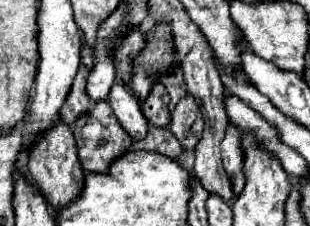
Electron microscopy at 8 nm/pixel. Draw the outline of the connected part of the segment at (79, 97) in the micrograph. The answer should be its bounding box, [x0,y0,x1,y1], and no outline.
[60,39,94,125]

